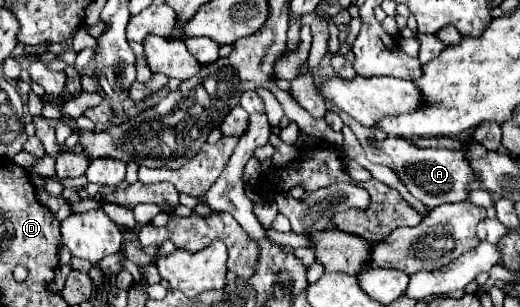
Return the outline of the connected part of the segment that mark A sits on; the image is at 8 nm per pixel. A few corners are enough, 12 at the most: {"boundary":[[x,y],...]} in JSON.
{"boundary":[[370,139],[428,209],[478,181],[460,151]]}

